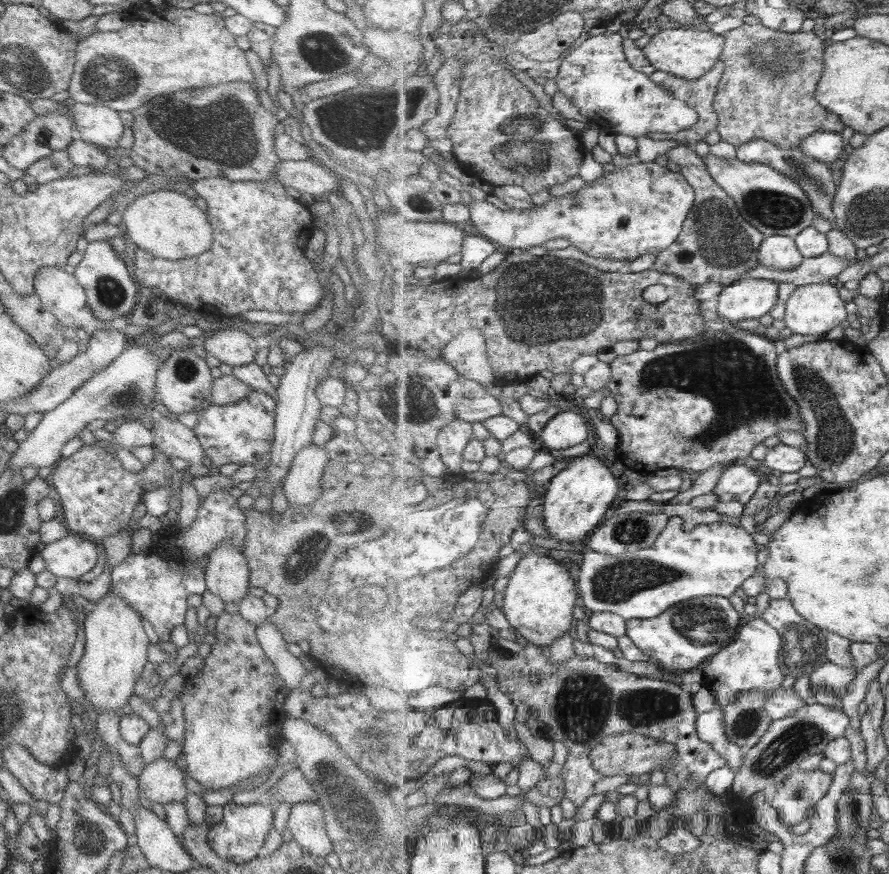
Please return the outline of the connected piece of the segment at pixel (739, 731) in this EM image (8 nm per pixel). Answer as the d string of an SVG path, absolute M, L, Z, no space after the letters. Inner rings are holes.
M750 690L723 707L725 732L731 742L748 749L761 740L774 721L764 709L768 698L764 690Z

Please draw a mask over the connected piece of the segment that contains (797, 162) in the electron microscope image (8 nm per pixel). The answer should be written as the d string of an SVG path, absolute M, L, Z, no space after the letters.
M757 139L750 143L743 144L738 148L737 158L748 164L765 164L771 166L775 171L783 173L787 178L794 180L797 184L801 184L801 187L805 189L810 197L816 214L820 214L820 216L827 219L832 226L835 226L836 214L833 203L835 200L834 194L838 191L840 181L837 182L837 178L835 178L830 164L819 162L819 160L807 156L807 154L799 148L799 145L793 148L781 148L781 146L773 143L774 142L768 140Z

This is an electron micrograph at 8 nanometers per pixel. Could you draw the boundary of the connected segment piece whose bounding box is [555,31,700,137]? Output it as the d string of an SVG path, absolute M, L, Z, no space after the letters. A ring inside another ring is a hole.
M605 31L599 36L589 37L579 47L561 61L560 71L555 80L558 85L558 91L565 96L575 98L575 106L590 118L591 125L601 126L605 132L627 136L645 136L647 132L681 132L687 128L693 128L699 122L698 112L686 101L674 97L669 89L657 85L651 76L635 69L627 61L626 52L623 48L625 35L619 32Z

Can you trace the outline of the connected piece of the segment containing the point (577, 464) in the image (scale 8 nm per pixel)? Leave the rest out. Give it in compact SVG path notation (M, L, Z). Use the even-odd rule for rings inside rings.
M590 453L581 457L568 459L568 467L554 474L545 484L545 494L543 504L541 504L544 509L542 522L551 538L577 545L584 543L590 537L590 534L610 517L613 502L617 498L619 485L620 480L615 478L606 461L599 460L599 458Z

